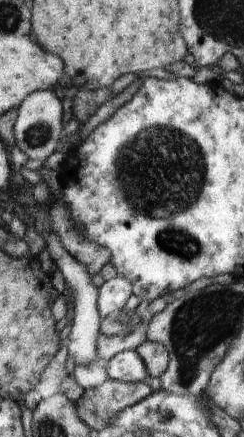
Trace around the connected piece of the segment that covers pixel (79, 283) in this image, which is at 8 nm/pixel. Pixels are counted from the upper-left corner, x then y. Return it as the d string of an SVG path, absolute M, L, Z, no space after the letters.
M50 233L50 237L46 237L46 243L44 243L52 261L56 263L56 267L66 280L66 286L70 288L71 295L74 303L74 318L72 321L71 331L66 339L66 346L68 349L68 359L72 360L74 365L86 365L86 363L92 363L94 359L99 359L97 341L100 335L100 323L102 317L98 312L97 305L97 288L92 281L92 275L88 273L88 269L82 264L76 261L60 243L58 235L56 233Z

